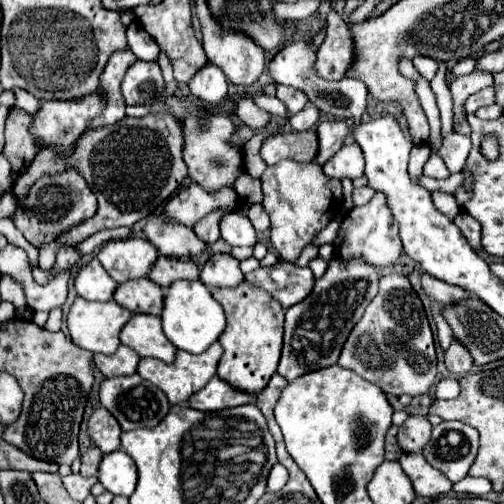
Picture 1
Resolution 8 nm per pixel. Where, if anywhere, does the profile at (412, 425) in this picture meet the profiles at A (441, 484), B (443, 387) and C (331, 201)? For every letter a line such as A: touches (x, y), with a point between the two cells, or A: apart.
A: touches (411, 453)
B: apart
C: apart

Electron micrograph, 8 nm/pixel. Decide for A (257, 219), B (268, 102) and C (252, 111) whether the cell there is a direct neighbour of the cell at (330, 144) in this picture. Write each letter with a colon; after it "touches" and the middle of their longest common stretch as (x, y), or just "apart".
A: apart
B: apart
C: apart

